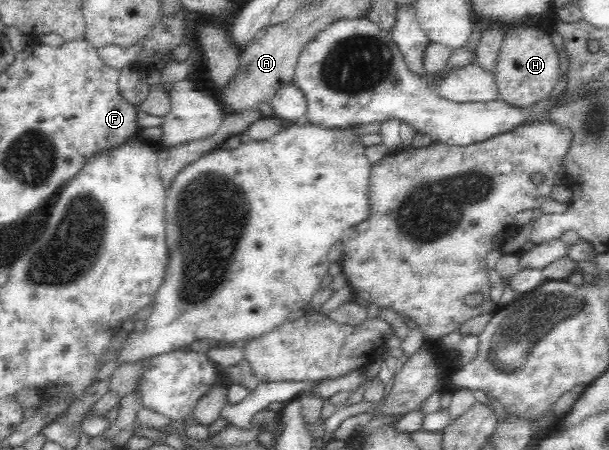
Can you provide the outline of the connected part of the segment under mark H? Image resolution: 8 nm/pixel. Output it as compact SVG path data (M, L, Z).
M522 23L505 29L495 64L495 83L502 100L518 109L527 109L546 99L561 76L558 55L550 32L540 28L538 23Z

